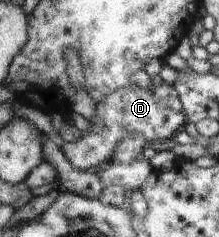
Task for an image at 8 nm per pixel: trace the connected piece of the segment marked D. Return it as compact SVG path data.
M151 82L147 87L133 84L117 91L102 104L97 104L97 114L92 123L97 127L103 127L103 131L97 129L97 132L86 133L83 140L75 143L66 141L63 149L77 170L99 170L109 165L117 145L125 137L131 137L131 133L144 136L147 143L167 141L184 130L188 122L184 101L181 99L180 91L173 84L163 82L155 85Z

